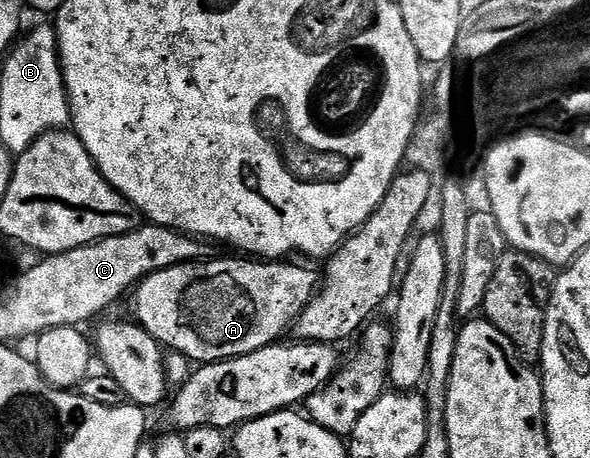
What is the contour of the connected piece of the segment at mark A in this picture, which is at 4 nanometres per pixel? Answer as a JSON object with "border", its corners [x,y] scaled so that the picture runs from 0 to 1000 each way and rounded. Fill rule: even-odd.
{"border":[[[393,559],[400,563],[366,563],[358,568],[341,568],[336,572],[308,572],[295,585],[281,585],[275,594],[261,594],[254,603],[239,607],[222,635],[224,677],[229,701],[244,723],[254,731],[263,747],[269,747],[273,758],[286,766],[312,775],[325,795],[351,795],[354,790],[380,790],[385,782],[402,782],[417,777],[432,764],[442,764],[447,755],[458,755],[476,745],[481,727],[490,727],[492,714],[500,705],[503,686],[529,662],[529,653],[539,640],[539,598],[529,590],[520,590],[515,581],[493,581],[488,568],[422,568],[414,559]]]}

